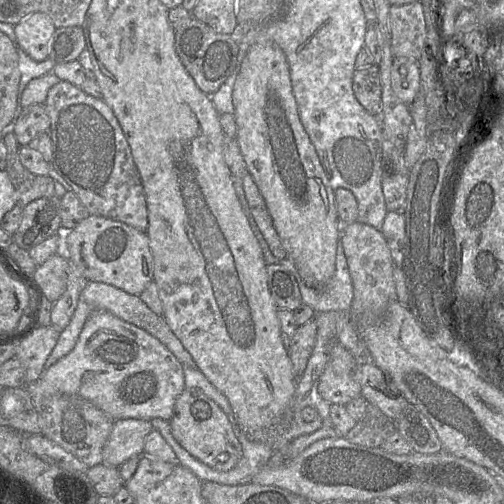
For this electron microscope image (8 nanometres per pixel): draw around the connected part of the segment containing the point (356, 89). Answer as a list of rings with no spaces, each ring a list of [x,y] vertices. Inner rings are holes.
[[[377,64],[355,69],[352,88],[356,99],[367,112],[374,116],[381,115],[381,81]]]

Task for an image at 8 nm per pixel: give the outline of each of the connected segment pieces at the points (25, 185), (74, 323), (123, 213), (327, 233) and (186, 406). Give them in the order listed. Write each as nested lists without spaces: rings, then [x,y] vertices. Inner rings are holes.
[[[14,132],[5,135],[3,140],[7,148],[5,170],[15,189],[15,204],[23,208],[35,199],[56,195],[52,177],[33,174],[21,163],[21,146]]]
[[[79,300],[75,312],[65,329],[60,332],[56,345],[47,358],[44,371],[67,355],[76,345],[79,335],[92,309]]]
[[[60,81],[49,89],[44,106],[51,122],[51,166],[71,186],[89,213],[147,232],[145,191],[113,110],[102,98],[93,97],[67,81]]]
[[[261,44],[250,46],[239,66],[232,101],[237,125],[236,139],[247,172],[253,177],[264,198],[287,257],[304,277],[307,286],[323,288],[335,273],[337,242],[342,222],[337,214],[334,190],[300,120],[288,62],[280,47]]]
[[[184,388],[177,397],[170,420],[175,440],[195,459],[217,471],[233,469],[242,456],[235,425],[220,406],[199,388]]]

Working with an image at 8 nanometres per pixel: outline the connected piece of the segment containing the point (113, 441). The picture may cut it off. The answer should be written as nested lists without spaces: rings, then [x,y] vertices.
[[[135,418],[114,420],[102,452],[102,464],[120,467],[128,459],[144,454],[144,443],[152,430],[151,420]]]

